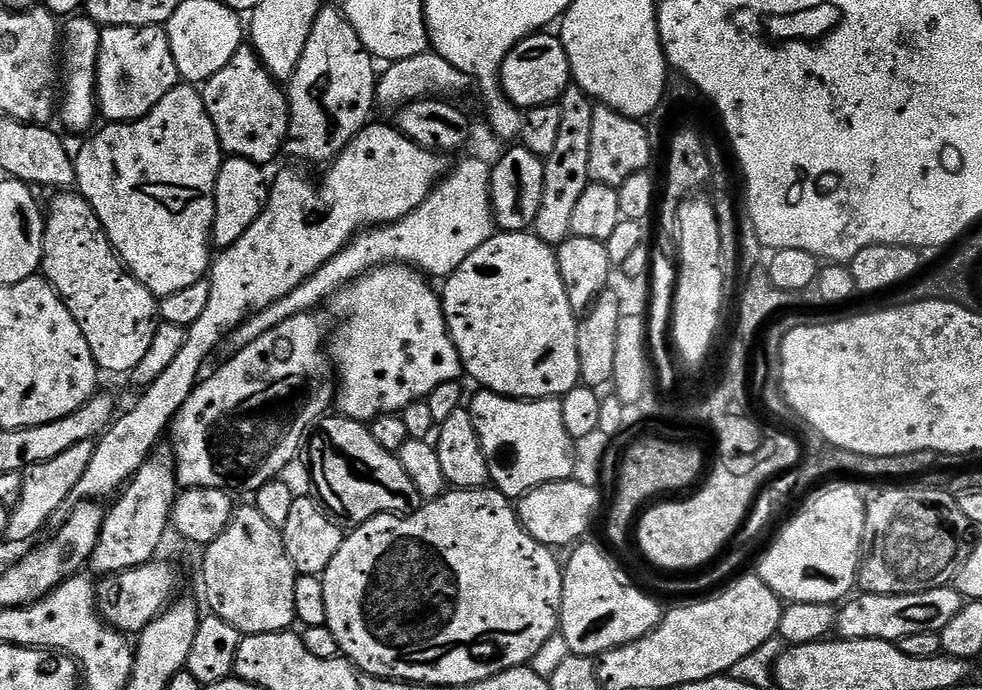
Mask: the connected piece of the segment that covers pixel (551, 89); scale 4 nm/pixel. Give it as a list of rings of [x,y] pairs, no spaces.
[[[541,30],[527,36],[501,62],[501,86],[506,98],[520,110],[555,104],[573,83],[570,58],[559,35]]]

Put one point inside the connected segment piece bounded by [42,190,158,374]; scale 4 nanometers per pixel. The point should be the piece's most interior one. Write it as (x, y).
(118, 315)

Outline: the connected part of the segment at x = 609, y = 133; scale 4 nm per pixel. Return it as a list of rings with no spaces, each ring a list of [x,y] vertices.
[[[596,104],[594,119],[590,121],[590,170],[591,183],[619,189],[626,178],[649,171],[652,160],[652,140],[648,137],[645,125],[639,120],[618,114],[605,104]]]

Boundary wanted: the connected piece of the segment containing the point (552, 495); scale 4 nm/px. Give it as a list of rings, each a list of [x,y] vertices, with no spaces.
[[[559,480],[538,486],[526,495],[519,497],[515,505],[520,525],[527,530],[530,538],[542,542],[547,548],[553,550],[567,549],[577,542],[583,541],[600,508],[600,496],[596,488],[584,486],[580,482]]]

